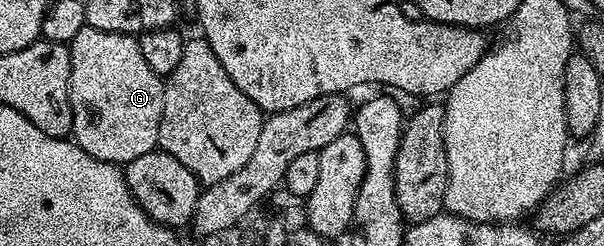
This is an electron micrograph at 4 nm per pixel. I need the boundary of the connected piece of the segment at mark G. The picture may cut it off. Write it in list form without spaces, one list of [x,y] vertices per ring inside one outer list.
[[[85,26],[74,34],[70,45],[70,106],[72,107],[72,131],[74,143],[86,154],[98,158],[102,162],[111,164],[125,165],[130,163],[134,158],[139,158],[142,154],[150,154],[157,151],[158,148],[158,126],[162,122],[162,106],[164,105],[164,80],[154,70],[150,70],[150,65],[146,62],[145,56],[142,55],[139,39],[135,35],[127,32],[107,32],[97,28]]]

